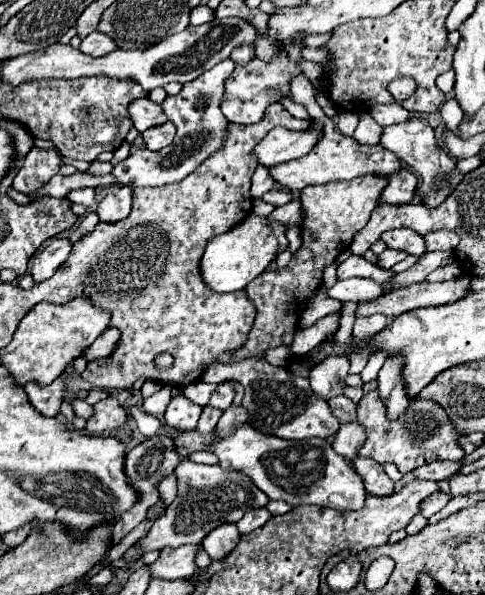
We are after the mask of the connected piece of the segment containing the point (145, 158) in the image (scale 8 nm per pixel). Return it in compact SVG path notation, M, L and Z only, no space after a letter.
M231 58L215 64L211 70L203 72L199 78L195 78L189 84L183 84L181 92L175 95L167 95L161 104L162 110L168 120L173 122L177 130L173 144L167 146L161 152L149 152L145 148L131 148L131 154L127 160L119 162L113 168L113 176L125 184L125 186L165 186L181 182L185 176L189 176L193 170L199 168L205 158L219 152L225 144L227 134L227 118L221 112L221 98L225 92L225 80L231 76L235 64Z

